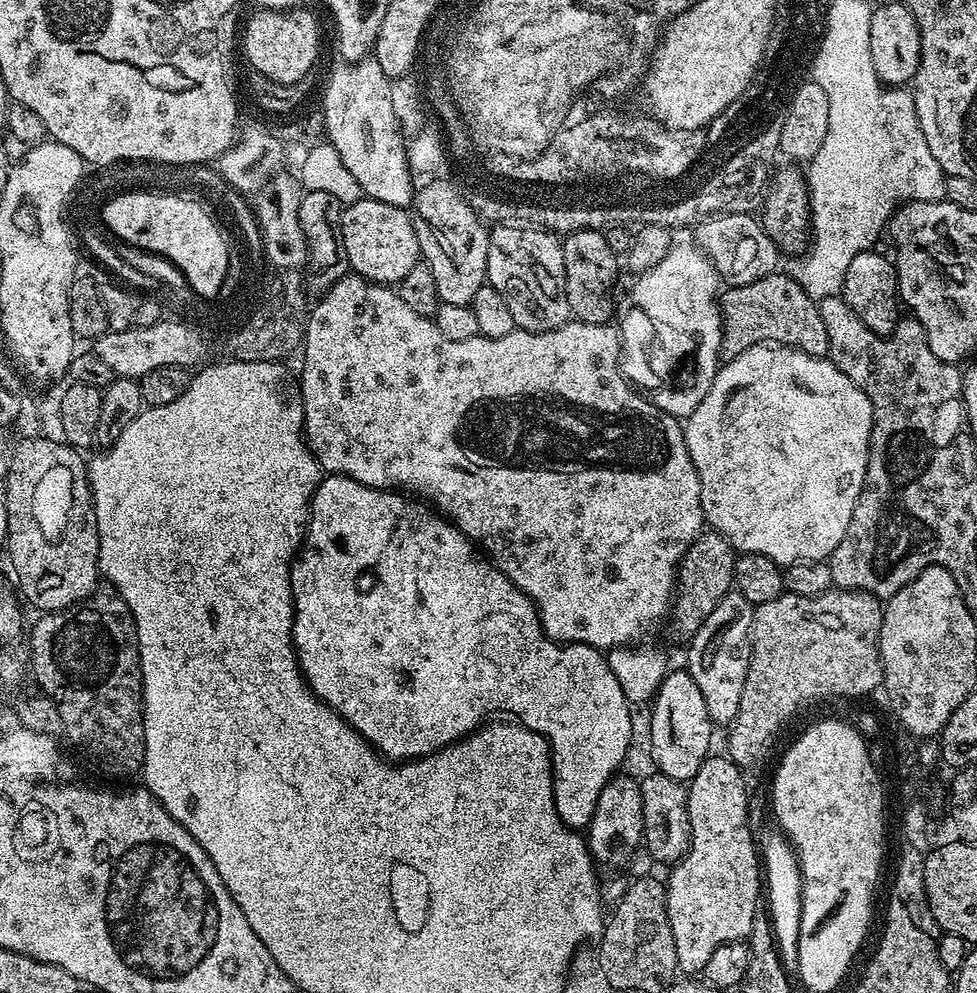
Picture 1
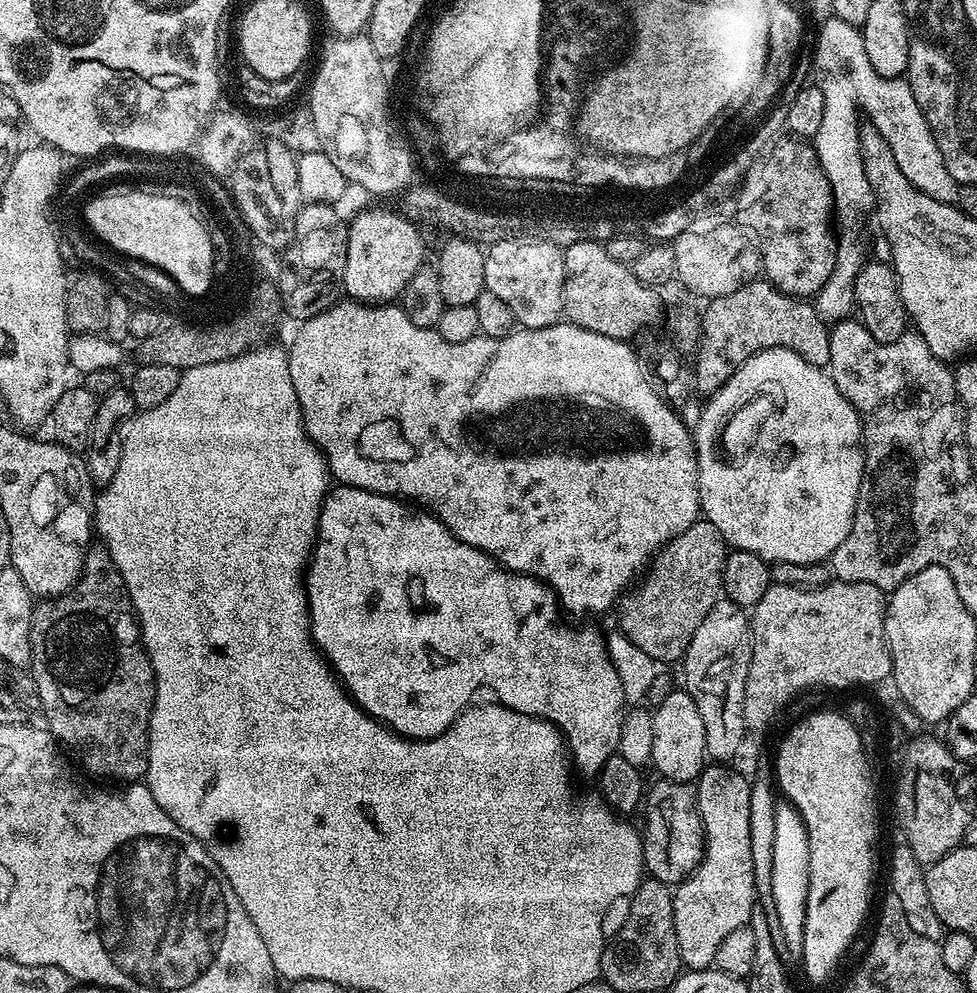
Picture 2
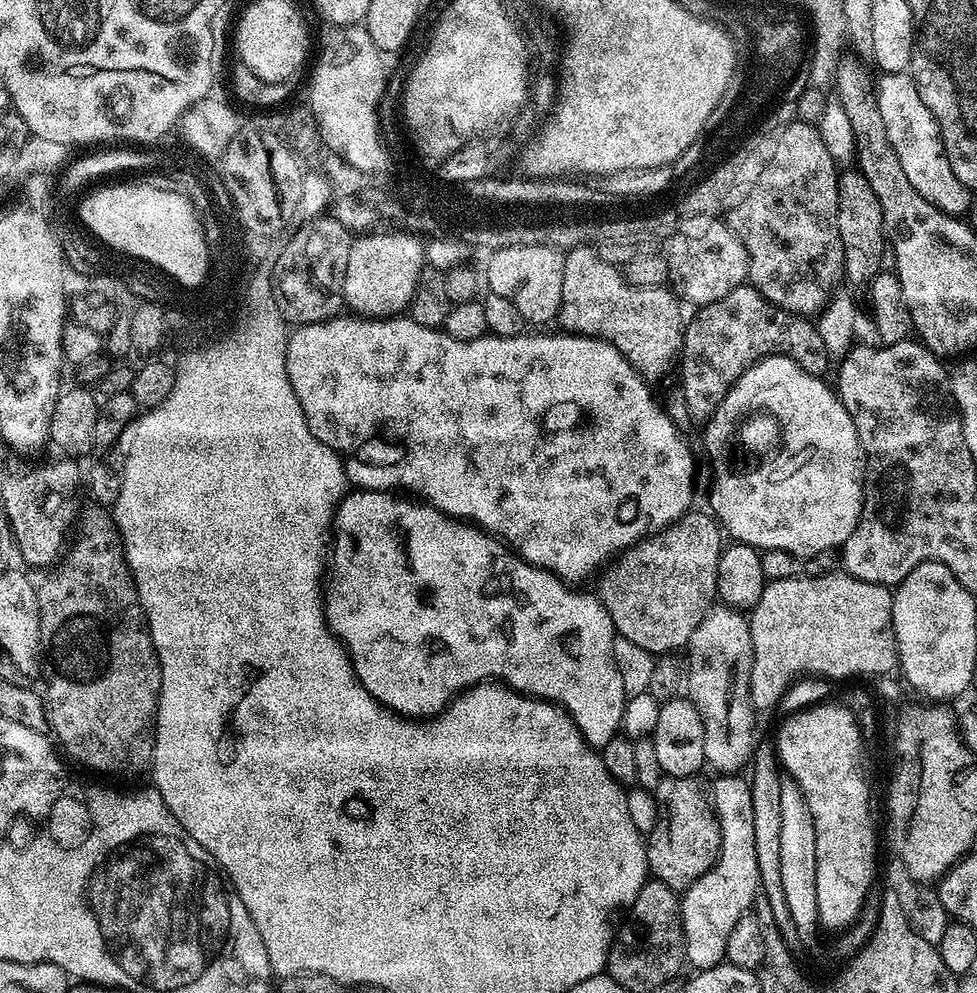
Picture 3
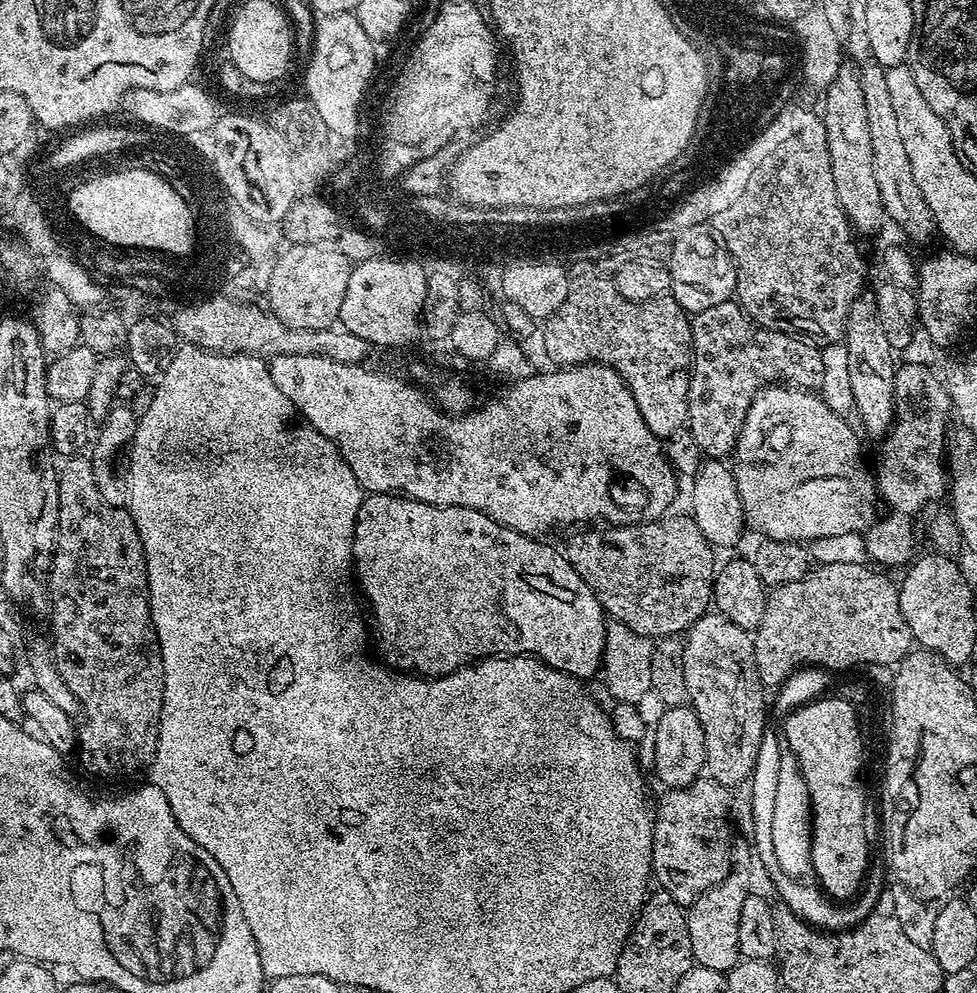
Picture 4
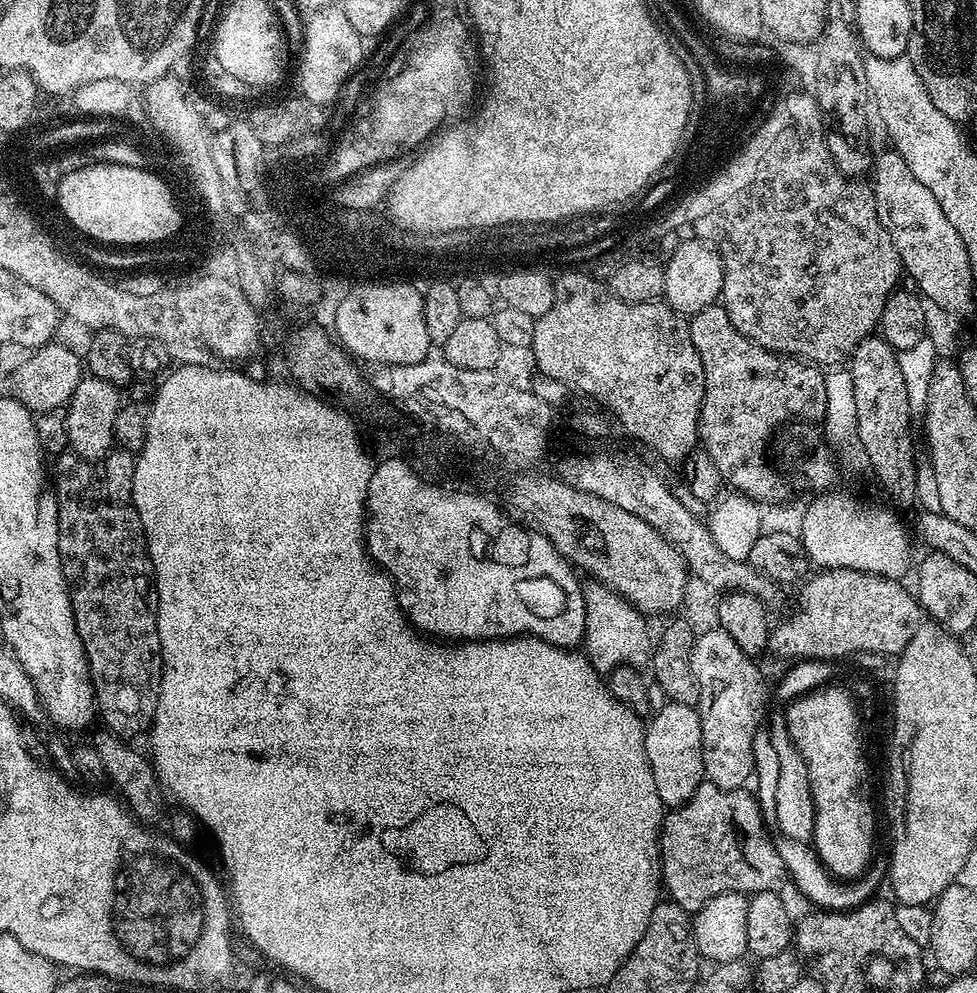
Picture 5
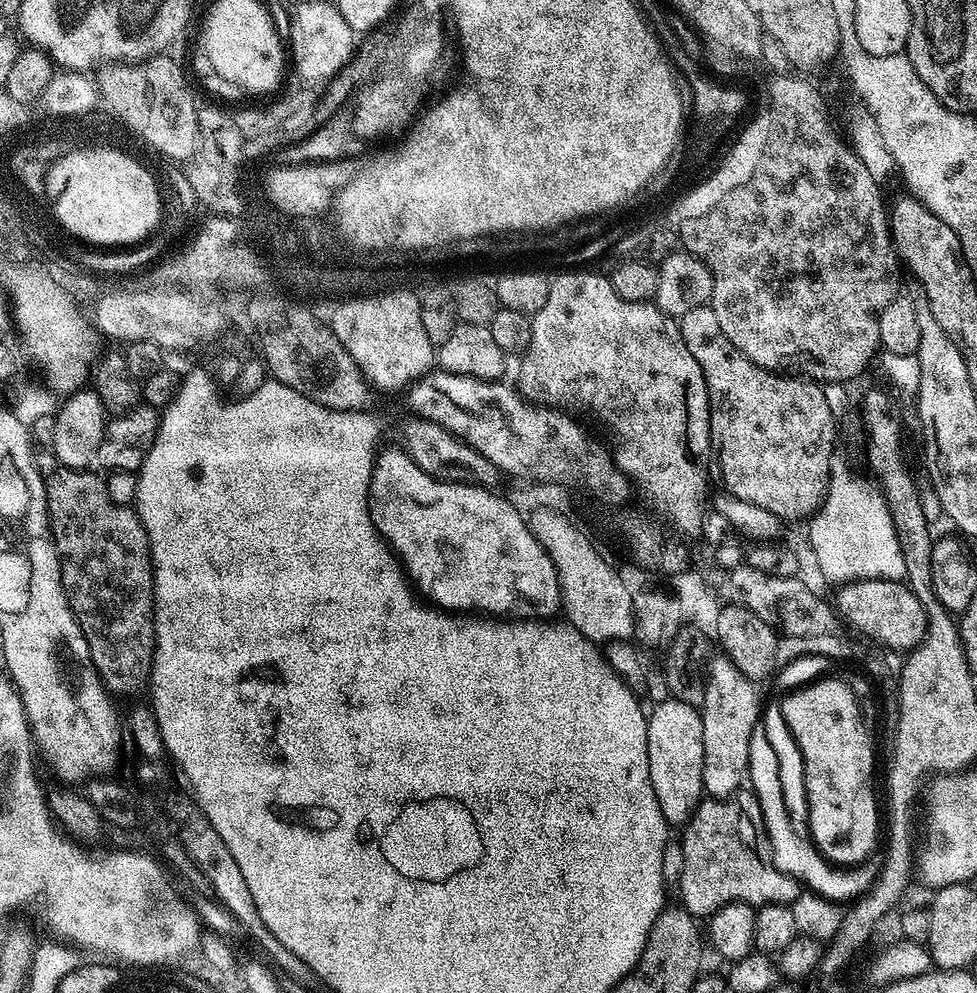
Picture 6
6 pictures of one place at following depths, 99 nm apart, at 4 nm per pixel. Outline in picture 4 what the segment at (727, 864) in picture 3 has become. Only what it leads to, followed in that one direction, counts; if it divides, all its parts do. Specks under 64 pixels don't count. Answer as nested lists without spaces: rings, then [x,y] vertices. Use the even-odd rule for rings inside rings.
[[[740,866],[733,867],[727,878],[706,890],[687,909],[688,929],[690,930],[690,950],[696,964],[706,966],[706,970],[718,970],[727,973],[740,963],[738,946],[738,918],[742,915],[742,902],[750,894],[748,872]]]

